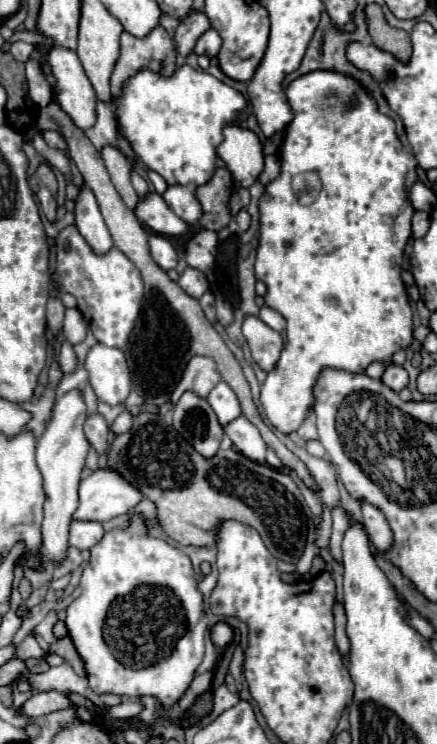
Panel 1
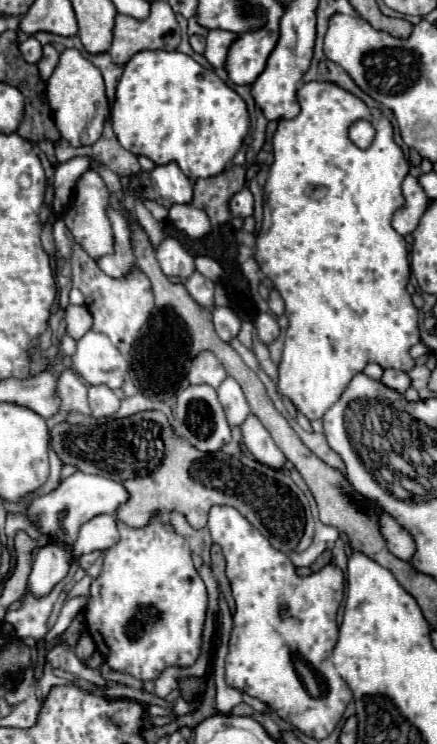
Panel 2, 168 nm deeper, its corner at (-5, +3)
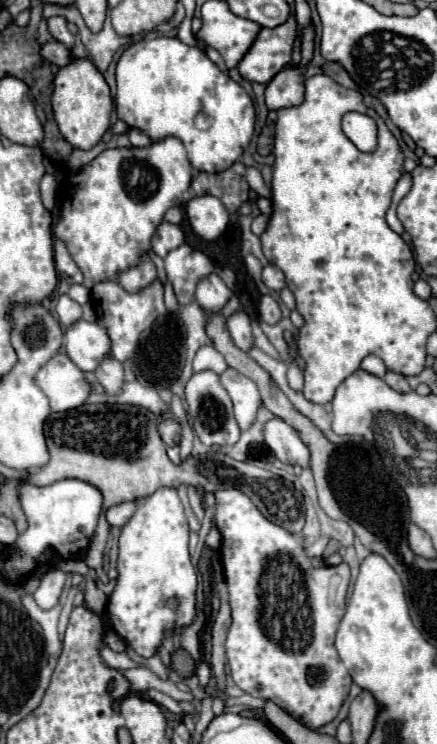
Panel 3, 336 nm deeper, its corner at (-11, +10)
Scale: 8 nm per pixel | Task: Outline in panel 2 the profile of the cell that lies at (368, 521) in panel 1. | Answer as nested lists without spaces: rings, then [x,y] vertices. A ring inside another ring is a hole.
[[[382,514],[380,516],[382,534],[388,540],[388,548],[394,556],[398,556],[404,562],[410,562],[414,558],[414,538],[408,530],[404,530],[392,516]]]

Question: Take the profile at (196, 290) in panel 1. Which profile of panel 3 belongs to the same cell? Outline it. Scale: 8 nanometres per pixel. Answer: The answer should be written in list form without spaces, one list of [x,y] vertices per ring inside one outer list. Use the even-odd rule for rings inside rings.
[[[210,273],[204,279],[198,281],[196,287],[196,301],[204,311],[216,313],[222,309],[222,305],[230,299],[232,291],[226,287],[226,283],[220,279],[220,275]]]

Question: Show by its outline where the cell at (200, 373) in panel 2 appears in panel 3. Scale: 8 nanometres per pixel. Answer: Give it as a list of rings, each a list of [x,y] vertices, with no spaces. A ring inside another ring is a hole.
[[[214,345],[200,347],[196,357],[194,357],[194,371],[198,373],[198,371],[206,371],[206,369],[210,369],[210,371],[214,371],[218,375],[228,369],[224,357],[214,349]]]

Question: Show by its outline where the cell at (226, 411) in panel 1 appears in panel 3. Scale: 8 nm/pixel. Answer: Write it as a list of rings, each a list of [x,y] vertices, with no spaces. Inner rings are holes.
[[[226,369],[220,375],[220,381],[232,397],[234,415],[236,415],[236,421],[238,421],[240,429],[242,431],[248,429],[256,419],[258,407],[262,405],[256,383],[250,381],[248,377],[244,377],[242,373],[238,373],[236,369]]]

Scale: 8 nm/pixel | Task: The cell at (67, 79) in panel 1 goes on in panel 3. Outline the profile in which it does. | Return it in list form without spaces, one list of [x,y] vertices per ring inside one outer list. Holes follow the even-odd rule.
[[[72,57],[72,61],[56,73],[52,107],[54,107],[54,119],[64,139],[70,141],[72,147],[90,149],[108,131],[114,101],[112,101],[110,87],[104,75],[96,69],[96,65],[88,57]]]

